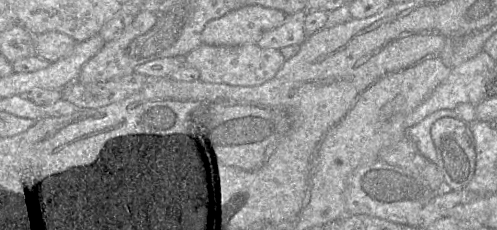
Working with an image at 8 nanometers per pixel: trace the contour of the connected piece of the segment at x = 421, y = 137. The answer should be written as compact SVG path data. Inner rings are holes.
M454 109L438 110L406 131L406 136L417 146L419 152L435 164L437 164L437 151L430 131L432 125L444 117L459 118L459 115Z

